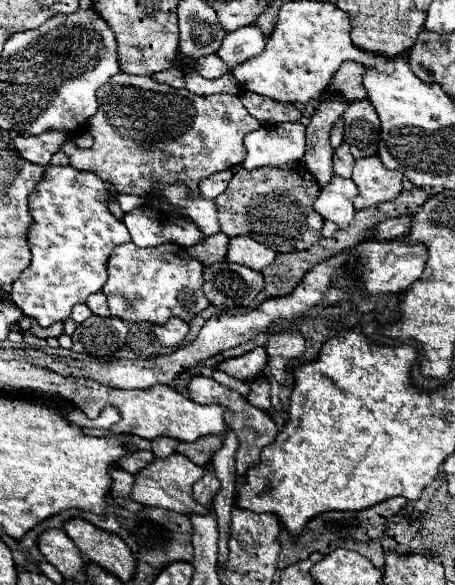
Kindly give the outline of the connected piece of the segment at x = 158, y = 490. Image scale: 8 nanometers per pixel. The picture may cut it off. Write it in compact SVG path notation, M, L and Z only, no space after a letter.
M172 453L166 459L154 459L152 463L148 463L144 469L140 469L134 475L134 487L130 491L130 499L142 505L150 505L150 507L162 507L162 509L170 509L182 515L190 515L190 513L206 513L206 509L202 509L202 505L196 505L196 501L192 499L192 485L194 481L198 481L198 477L202 477L204 469L194 465L192 461L188 461L188 457L180 455L180 453Z

